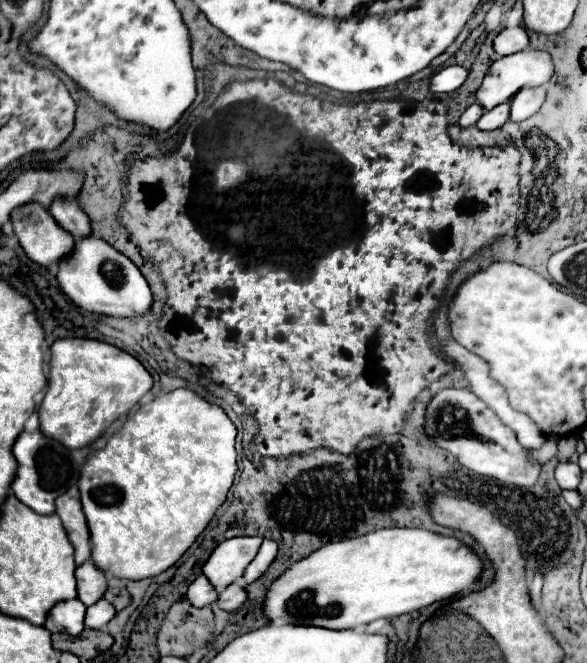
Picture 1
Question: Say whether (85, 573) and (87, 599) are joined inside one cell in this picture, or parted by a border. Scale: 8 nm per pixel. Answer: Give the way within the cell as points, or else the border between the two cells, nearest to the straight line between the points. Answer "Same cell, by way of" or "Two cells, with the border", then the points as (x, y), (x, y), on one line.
Same cell, by way of (89, 583), (82, 594)

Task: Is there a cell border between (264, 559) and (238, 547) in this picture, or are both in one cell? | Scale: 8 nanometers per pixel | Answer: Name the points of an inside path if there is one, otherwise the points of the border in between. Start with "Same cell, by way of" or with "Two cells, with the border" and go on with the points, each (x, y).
Two cells, with the border (241, 582), (243, 574), (247, 569), (247, 566), (255, 559), (255, 556), (257, 556), (260, 545), (263, 543), (264, 539)

